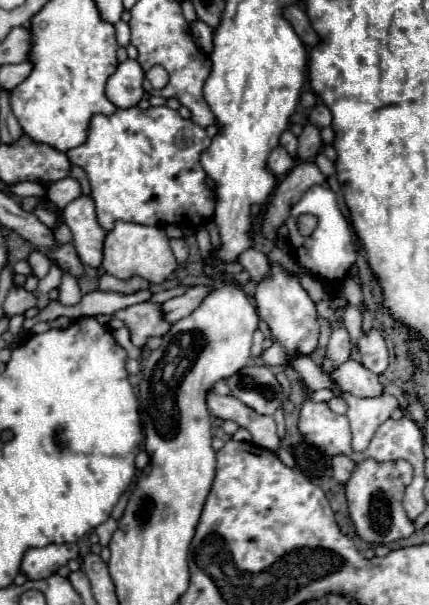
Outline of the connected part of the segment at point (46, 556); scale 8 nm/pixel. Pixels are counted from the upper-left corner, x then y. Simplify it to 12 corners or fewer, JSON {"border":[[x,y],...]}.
{"border":[[76,543],[26,551],[22,573],[46,579],[78,557]]}

